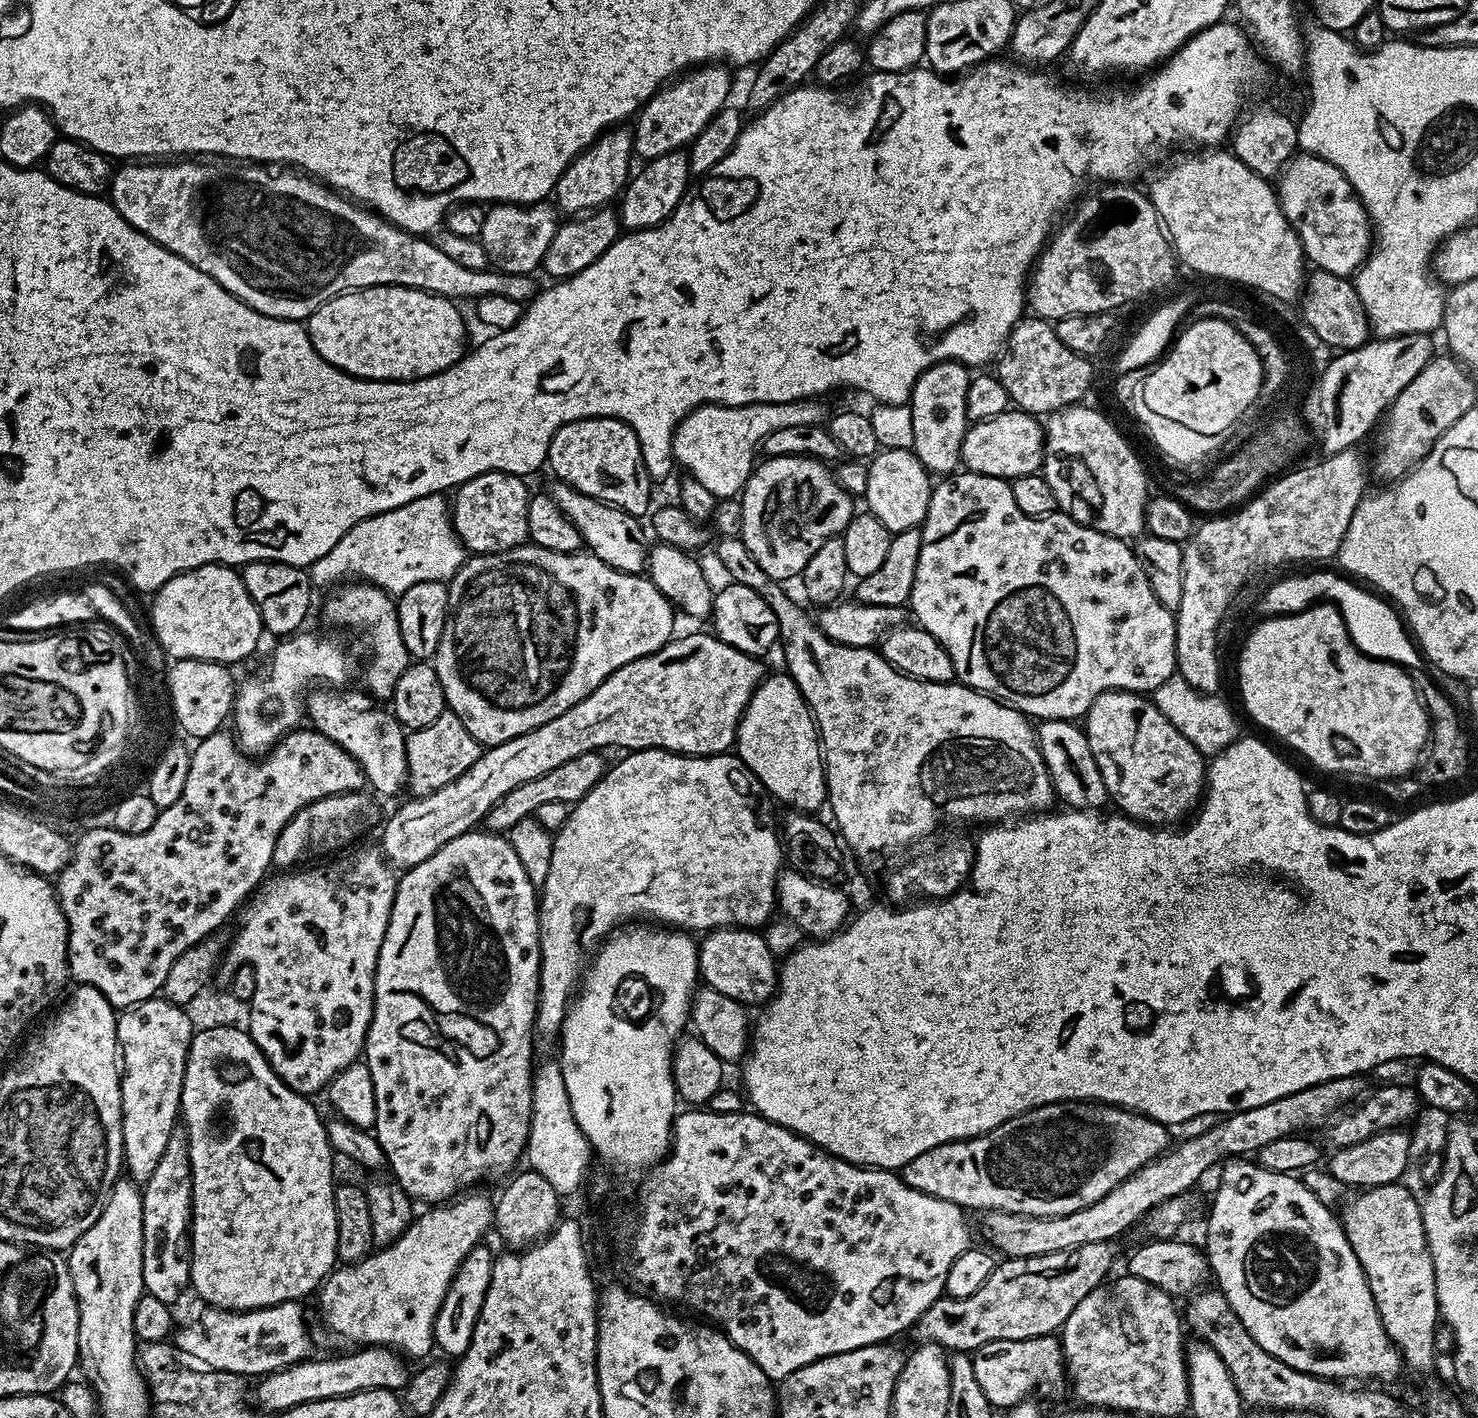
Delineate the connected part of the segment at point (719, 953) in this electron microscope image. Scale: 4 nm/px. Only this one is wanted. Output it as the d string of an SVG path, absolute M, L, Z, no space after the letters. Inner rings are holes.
M718 928L699 941L700 976L707 987L734 998L739 1004L767 1005L778 987L778 960L772 955L765 937L756 930Z

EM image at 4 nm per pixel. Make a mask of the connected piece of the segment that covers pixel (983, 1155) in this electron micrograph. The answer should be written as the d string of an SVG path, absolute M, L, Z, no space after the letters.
M1070 1100L1062 1104L1044 1104L1041 1108L1030 1108L1027 1112L1002 1122L1002 1126L994 1126L994 1130L981 1136L971 1136L969 1140L952 1140L949 1144L934 1146L926 1150L926 1154L918 1154L918 1158L904 1165L902 1175L904 1181L914 1190L925 1192L934 1198L942 1198L946 1202L954 1202L965 1210L980 1208L979 1210L984 1212L1013 1212L1015 1216L1065 1216L1088 1206L1094 1206L1096 1202L1106 1198L1123 1180L1130 1178L1138 1169L1144 1168L1152 1160L1157 1160L1169 1151L1168 1132L1170 1132L1169 1125L1160 1124L1157 1120L1151 1120L1149 1116L1143 1116L1141 1112L1133 1112L1130 1108L1122 1108L1115 1104L1098 1104L1078 1100Z

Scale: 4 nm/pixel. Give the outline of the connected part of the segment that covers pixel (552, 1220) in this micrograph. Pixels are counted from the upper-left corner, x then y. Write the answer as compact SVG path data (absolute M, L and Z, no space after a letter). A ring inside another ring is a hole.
M533 1170L525 1171L517 1171L503 1185L505 1188L501 1190L500 1197L497 1195L494 1200L494 1232L497 1232L508 1243L505 1245L512 1250L523 1250L540 1243L551 1232L556 1231L556 1225L562 1219L560 1213L562 1196L542 1174Z

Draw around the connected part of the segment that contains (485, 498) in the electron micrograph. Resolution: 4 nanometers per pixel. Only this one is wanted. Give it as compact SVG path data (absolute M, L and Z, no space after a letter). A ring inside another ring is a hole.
M483 472L455 489L450 500L452 528L465 549L472 554L505 552L529 543L528 502L530 491L525 477L509 472Z

